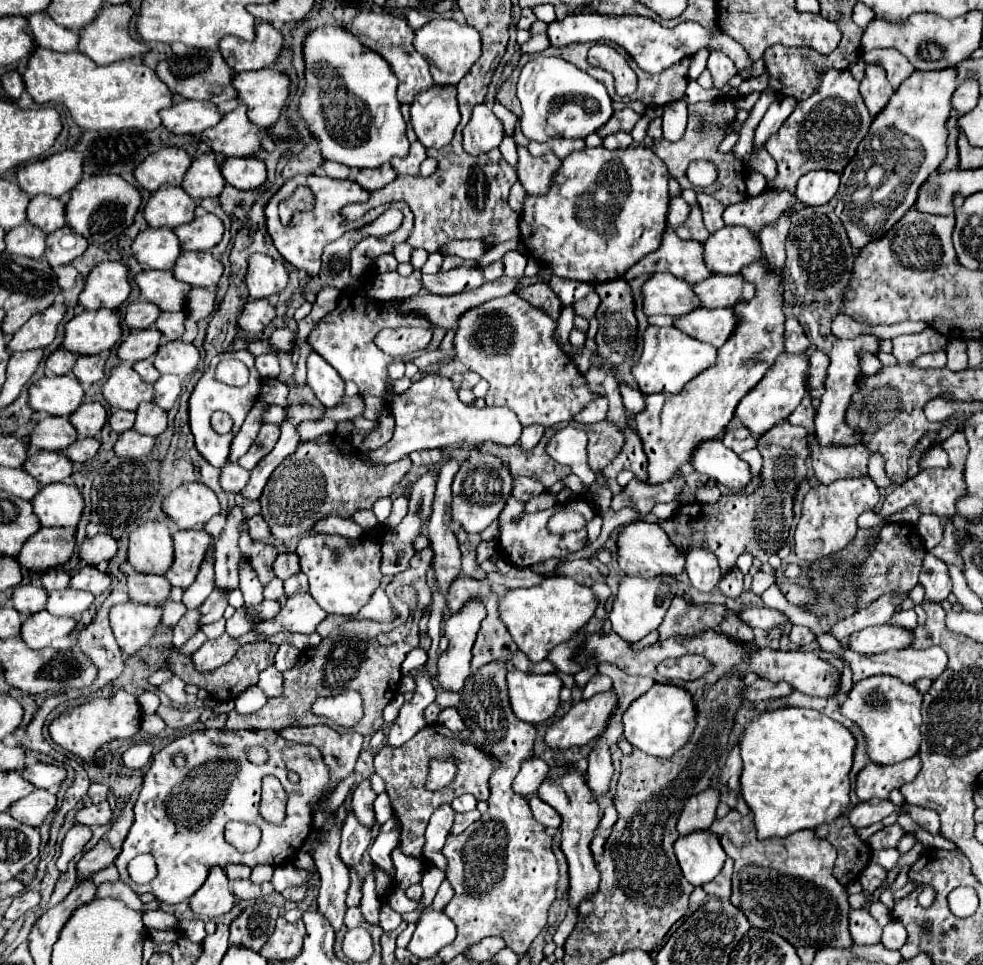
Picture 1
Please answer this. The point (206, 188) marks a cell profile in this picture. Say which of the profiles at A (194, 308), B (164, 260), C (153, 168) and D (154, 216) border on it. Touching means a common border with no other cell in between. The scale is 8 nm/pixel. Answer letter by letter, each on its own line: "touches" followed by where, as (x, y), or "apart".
A: apart
B: apart
C: touches (187, 171)
D: touches (187, 194)

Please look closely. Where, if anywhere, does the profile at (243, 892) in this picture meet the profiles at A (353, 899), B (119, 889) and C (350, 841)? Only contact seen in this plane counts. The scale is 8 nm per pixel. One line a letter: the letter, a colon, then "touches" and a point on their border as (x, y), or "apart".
A: apart
B: apart
C: apart

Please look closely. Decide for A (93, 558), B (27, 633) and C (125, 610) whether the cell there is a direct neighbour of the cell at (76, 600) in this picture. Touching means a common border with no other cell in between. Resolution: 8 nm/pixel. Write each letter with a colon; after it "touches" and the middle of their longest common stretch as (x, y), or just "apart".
A: apart
B: touches (60, 616)
C: apart

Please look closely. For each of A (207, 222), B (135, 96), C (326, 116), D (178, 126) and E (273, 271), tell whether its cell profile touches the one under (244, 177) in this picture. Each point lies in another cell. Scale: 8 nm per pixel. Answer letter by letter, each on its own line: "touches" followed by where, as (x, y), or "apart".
A: apart
B: apart
C: apart
D: apart
E: apart

